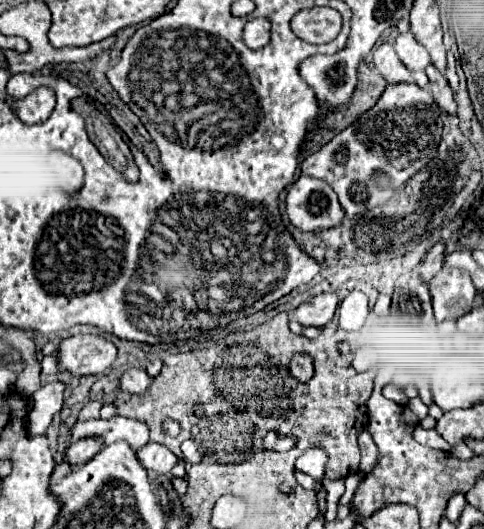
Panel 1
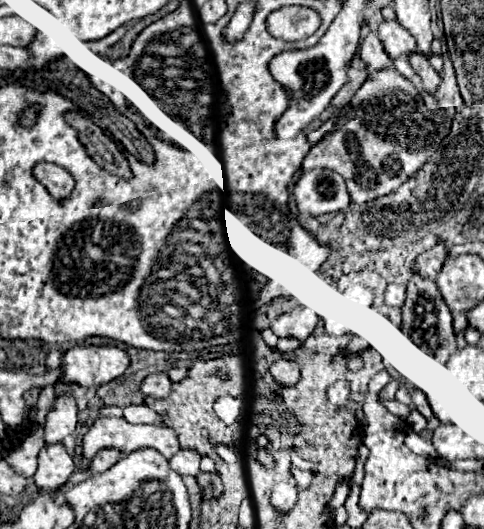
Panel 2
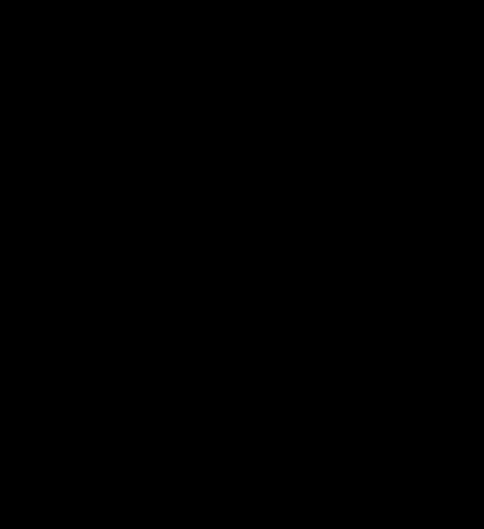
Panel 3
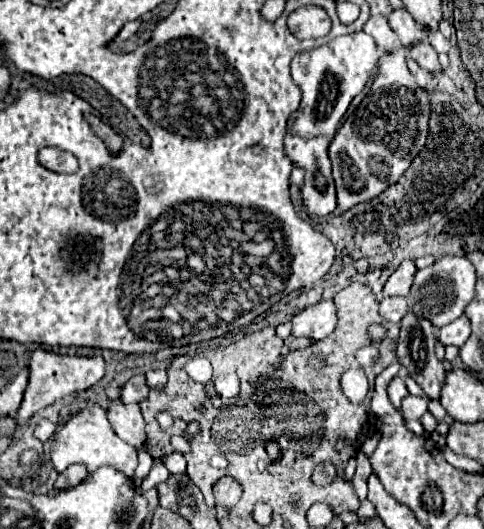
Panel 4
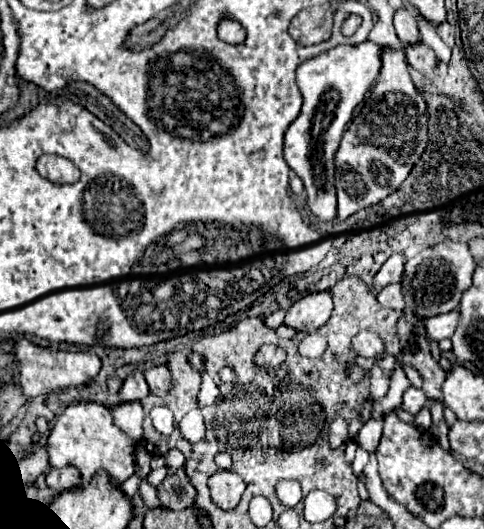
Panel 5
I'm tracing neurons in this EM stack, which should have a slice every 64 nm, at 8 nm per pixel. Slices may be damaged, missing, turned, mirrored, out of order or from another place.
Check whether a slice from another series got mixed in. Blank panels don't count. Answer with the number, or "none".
none

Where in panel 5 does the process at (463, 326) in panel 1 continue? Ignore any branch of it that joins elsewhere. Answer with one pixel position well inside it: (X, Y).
(440, 328)

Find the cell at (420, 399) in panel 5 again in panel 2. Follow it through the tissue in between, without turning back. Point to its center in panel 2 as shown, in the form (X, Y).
(403, 412)

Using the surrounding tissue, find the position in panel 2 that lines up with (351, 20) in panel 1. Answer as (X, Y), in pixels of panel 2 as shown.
(333, 16)

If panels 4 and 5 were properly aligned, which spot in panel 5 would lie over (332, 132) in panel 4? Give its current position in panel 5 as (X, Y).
(334, 139)

